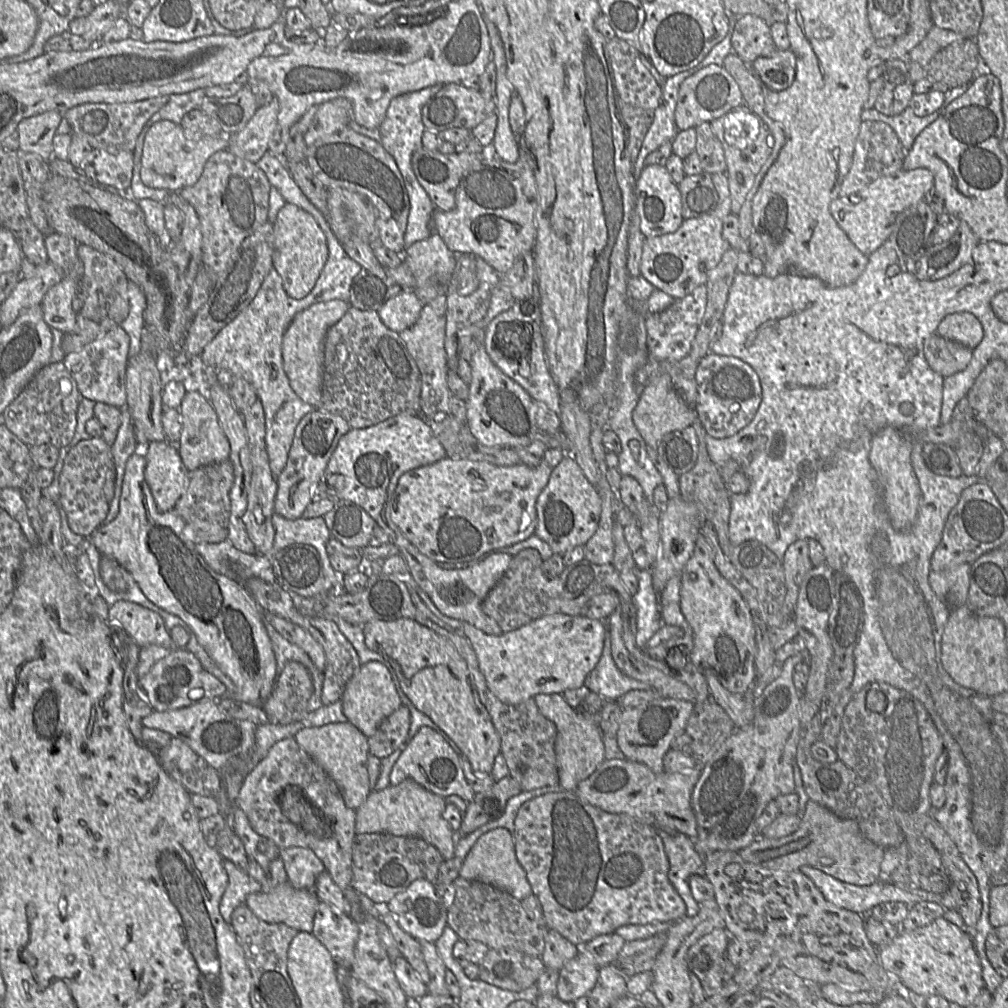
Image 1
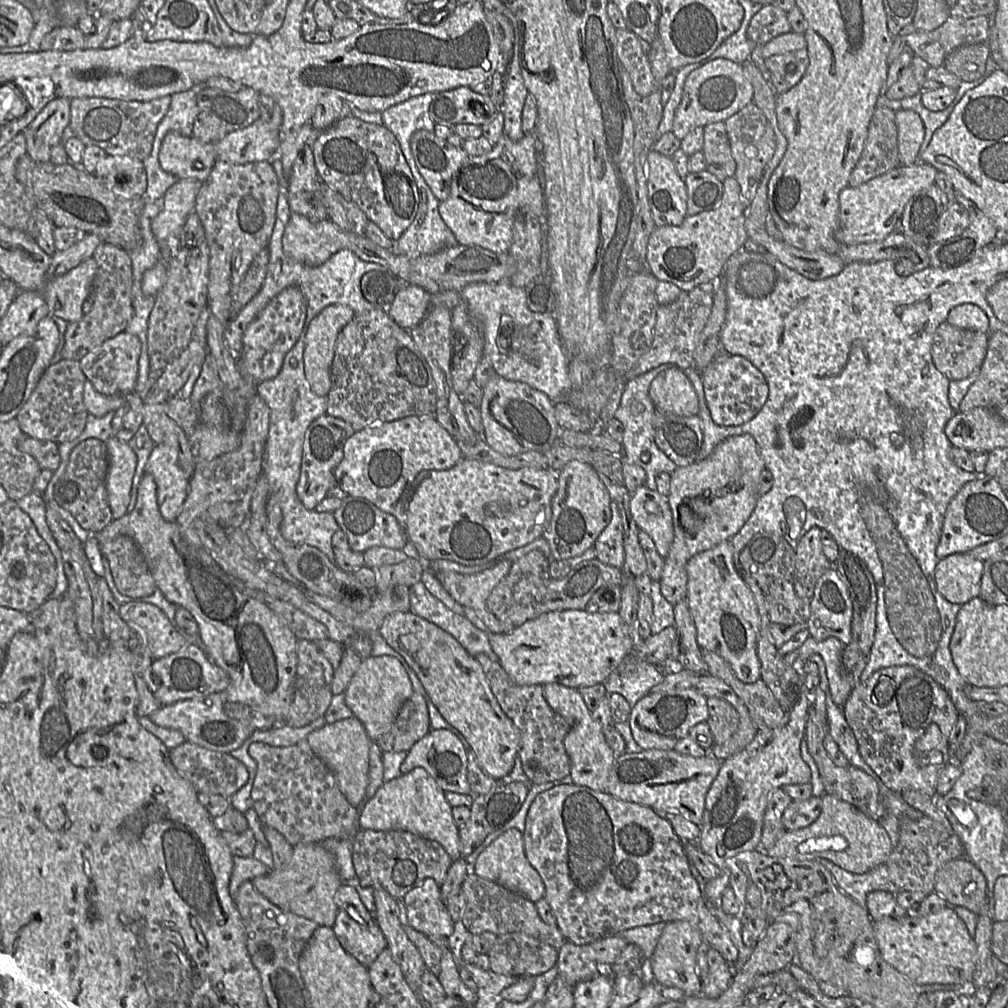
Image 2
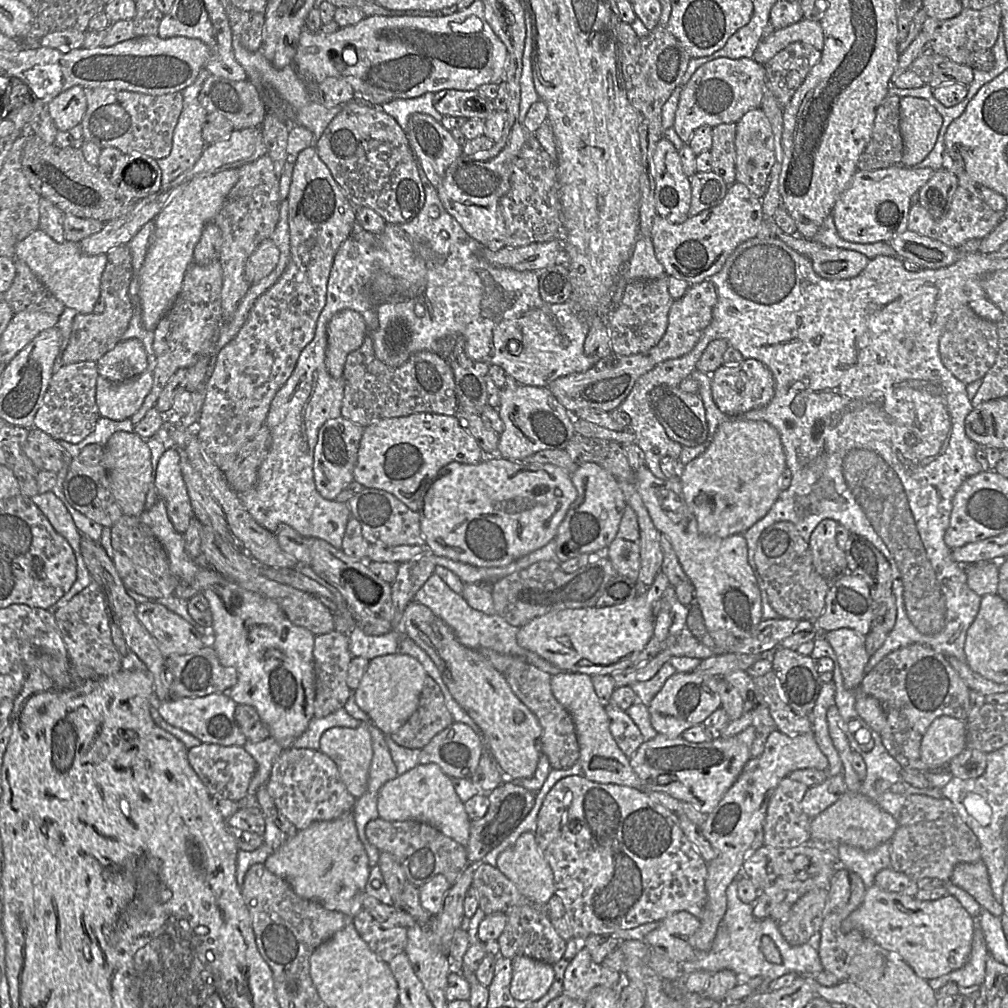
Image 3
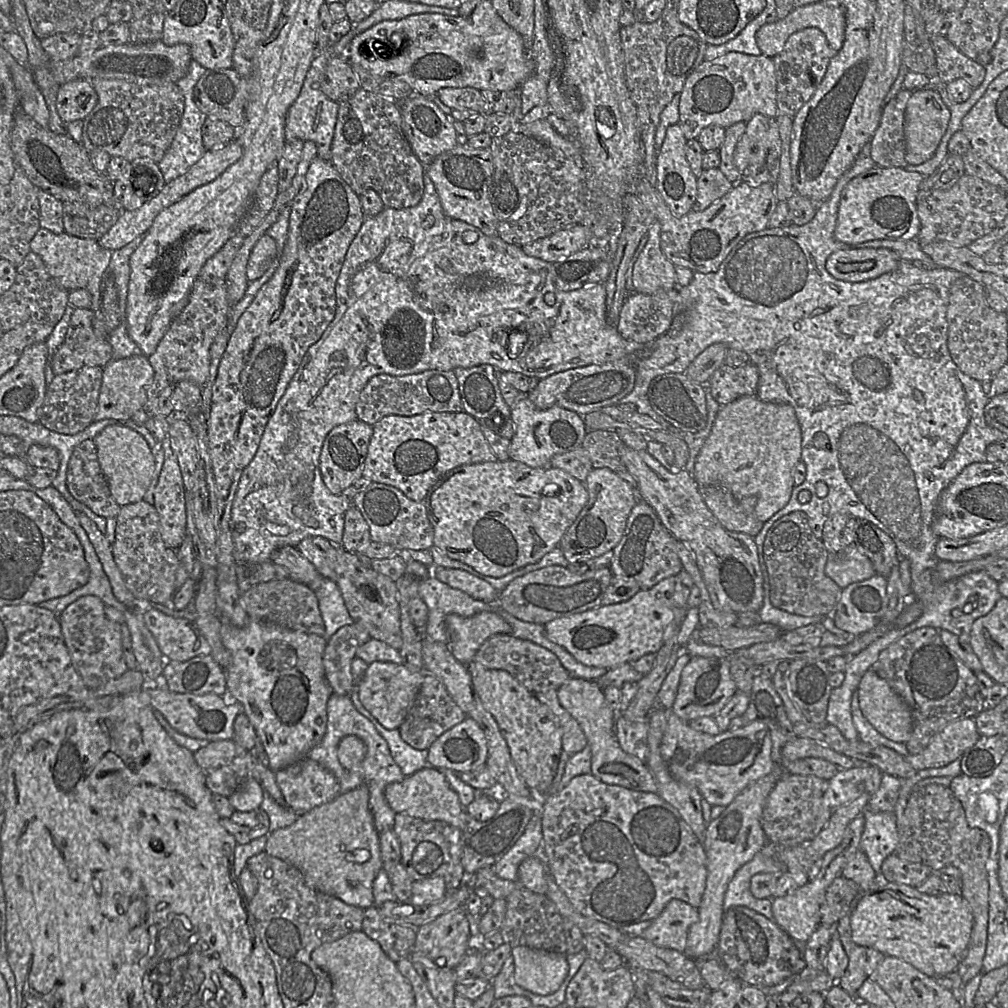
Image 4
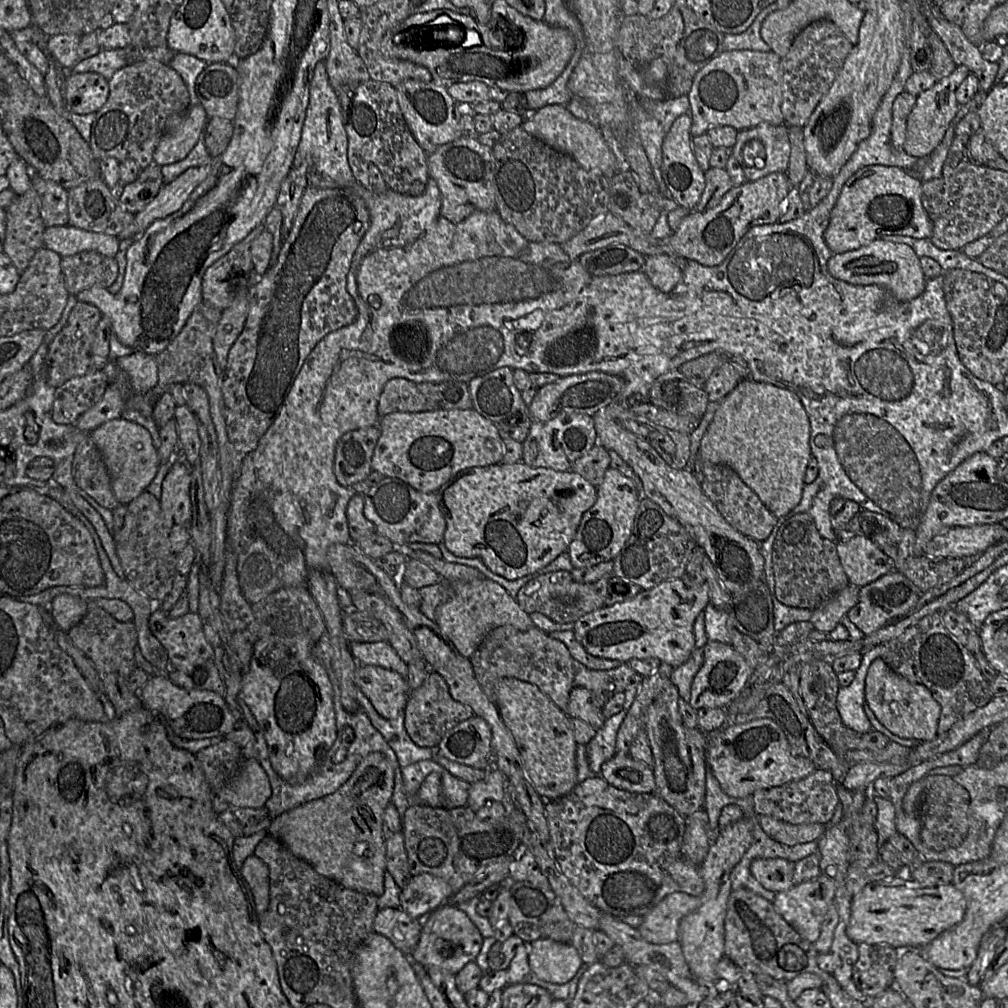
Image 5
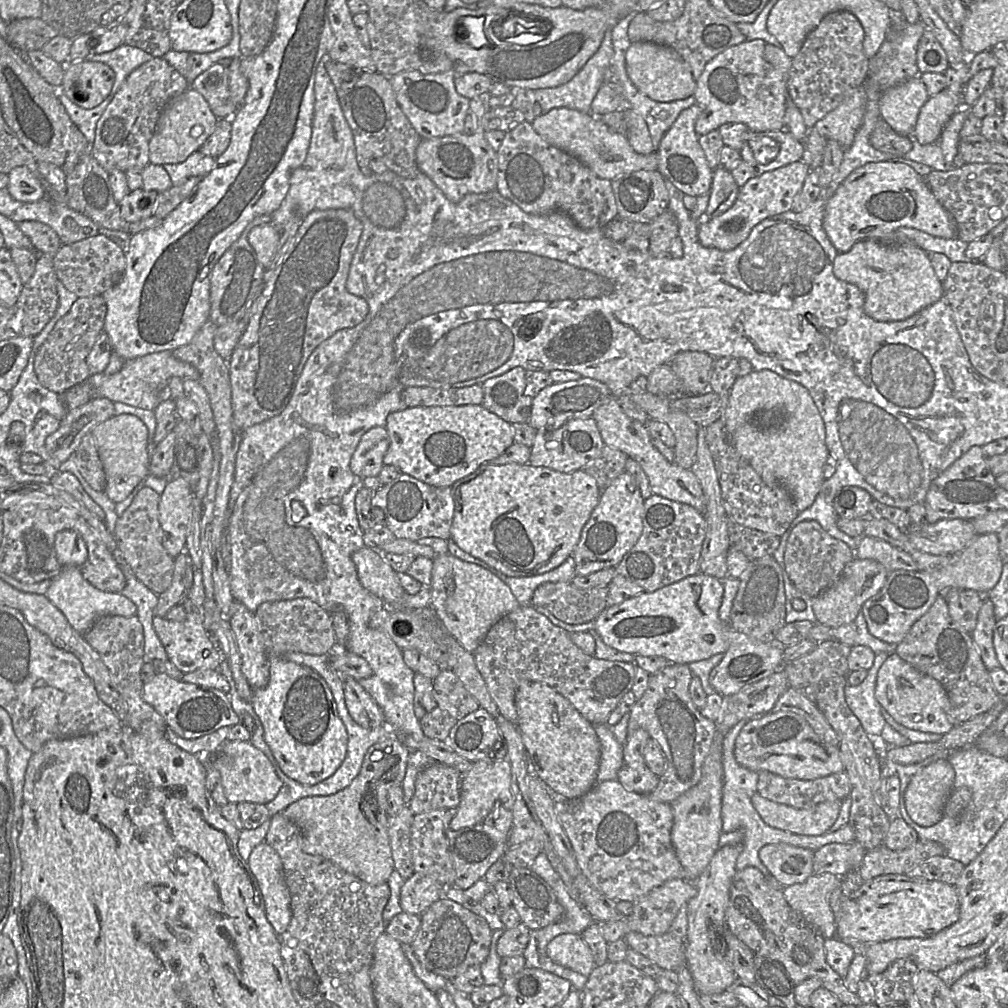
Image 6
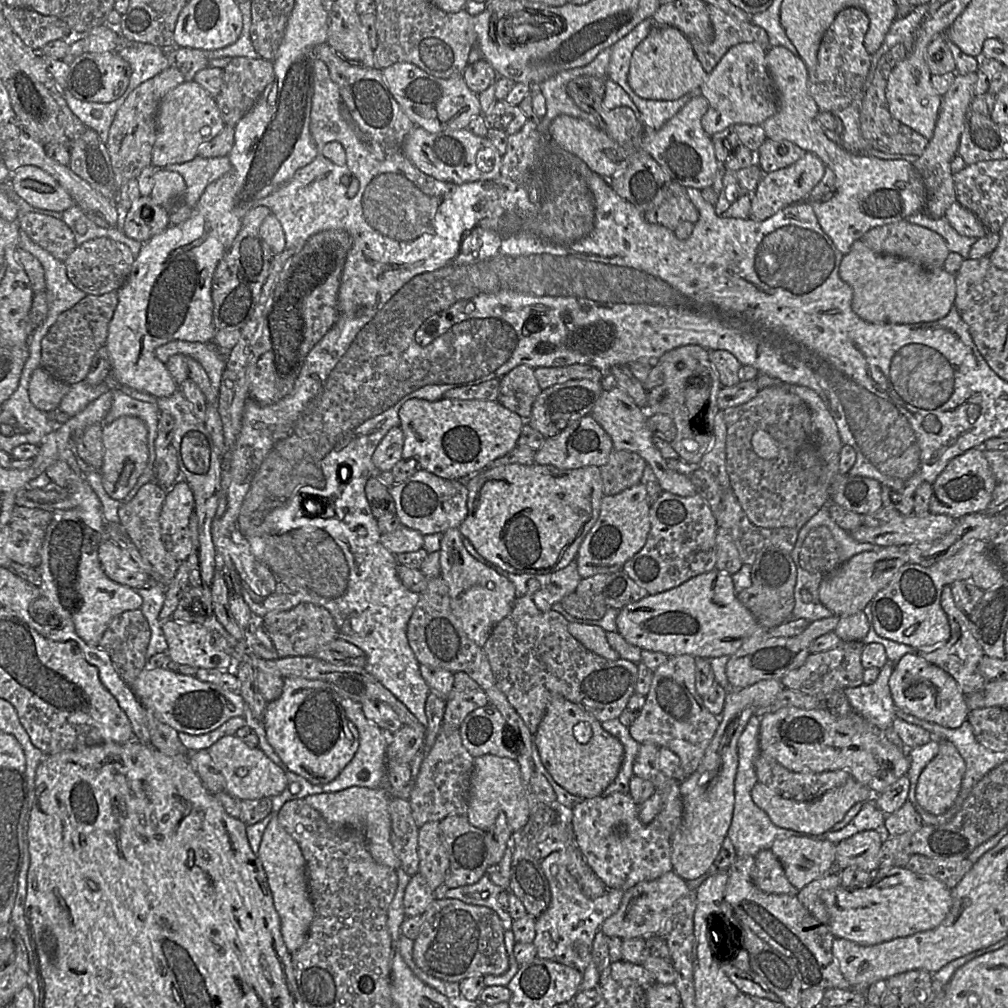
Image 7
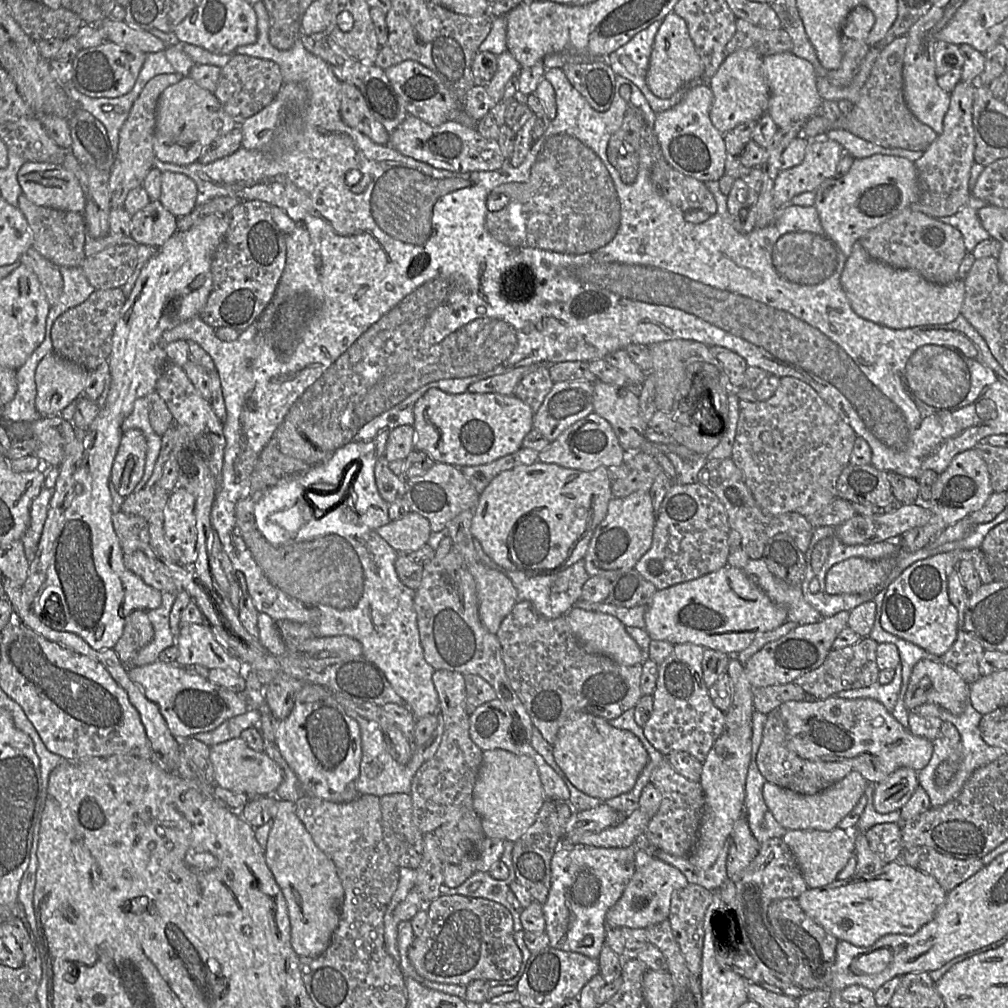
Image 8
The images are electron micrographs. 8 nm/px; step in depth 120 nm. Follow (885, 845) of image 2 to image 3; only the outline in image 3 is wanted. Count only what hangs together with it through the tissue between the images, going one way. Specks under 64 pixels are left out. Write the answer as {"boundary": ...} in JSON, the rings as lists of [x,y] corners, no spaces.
{"boundary":[[[846,791],[835,803],[811,819],[809,841],[847,844],[862,850],[872,850],[890,841],[896,828],[896,818],[882,811],[870,798],[860,792]]]}

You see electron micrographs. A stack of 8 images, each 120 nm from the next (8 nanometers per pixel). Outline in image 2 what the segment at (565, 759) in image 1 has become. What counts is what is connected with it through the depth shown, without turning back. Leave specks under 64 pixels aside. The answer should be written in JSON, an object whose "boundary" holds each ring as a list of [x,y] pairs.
{"boundary":[[[558,683],[544,685],[544,697],[548,705],[570,725],[565,736],[564,746],[570,759],[570,777],[572,783],[591,790],[606,792],[609,775],[616,756],[608,745],[601,726],[587,708],[578,689],[563,686]]]}

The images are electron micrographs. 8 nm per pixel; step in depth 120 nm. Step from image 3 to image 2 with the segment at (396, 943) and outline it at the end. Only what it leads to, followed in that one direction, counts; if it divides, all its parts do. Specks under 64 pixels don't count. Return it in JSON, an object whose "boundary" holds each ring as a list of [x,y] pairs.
{"boundary":[[[339,910],[332,928],[342,947],[364,966],[369,967],[388,948],[376,922],[360,922],[344,910]]]}

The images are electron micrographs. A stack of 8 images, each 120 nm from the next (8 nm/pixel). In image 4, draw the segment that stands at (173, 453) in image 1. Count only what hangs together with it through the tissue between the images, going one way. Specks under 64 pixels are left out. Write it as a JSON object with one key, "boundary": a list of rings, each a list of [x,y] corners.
{"boundary":[[[174,454],[165,458],[154,492],[154,508],[159,515],[161,535],[165,544],[177,550],[187,535],[186,490],[177,458]]]}

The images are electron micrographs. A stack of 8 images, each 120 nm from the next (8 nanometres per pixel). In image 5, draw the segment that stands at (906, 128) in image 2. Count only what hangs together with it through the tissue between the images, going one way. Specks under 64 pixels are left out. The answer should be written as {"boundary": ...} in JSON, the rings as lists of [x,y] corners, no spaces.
{"boundary":[[[957,66],[949,76],[937,80],[933,87],[917,96],[907,120],[906,141],[903,146],[907,154],[916,158],[928,157],[939,145],[960,106],[955,96],[956,89],[969,74],[966,66]]]}

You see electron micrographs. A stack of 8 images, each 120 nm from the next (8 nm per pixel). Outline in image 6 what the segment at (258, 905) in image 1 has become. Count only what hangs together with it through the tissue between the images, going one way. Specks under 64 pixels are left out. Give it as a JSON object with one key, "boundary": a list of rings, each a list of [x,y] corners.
{"boundary":[[[392,734],[368,749],[359,774],[349,786],[333,795],[304,797],[289,805],[282,813],[300,829],[303,851],[330,860],[370,885],[386,883],[394,871],[388,836],[388,792],[393,786],[402,784],[411,751],[402,738]]]}

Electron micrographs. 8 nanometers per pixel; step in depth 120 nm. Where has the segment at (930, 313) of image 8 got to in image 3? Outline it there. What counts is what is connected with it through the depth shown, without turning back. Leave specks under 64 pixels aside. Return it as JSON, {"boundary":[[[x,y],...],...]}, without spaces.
{"boundary":[[[772,224],[771,229],[775,237],[809,258],[814,271],[825,279],[853,278],[865,269],[870,260],[856,251],[827,247],[798,234],[785,234],[777,224]]]}

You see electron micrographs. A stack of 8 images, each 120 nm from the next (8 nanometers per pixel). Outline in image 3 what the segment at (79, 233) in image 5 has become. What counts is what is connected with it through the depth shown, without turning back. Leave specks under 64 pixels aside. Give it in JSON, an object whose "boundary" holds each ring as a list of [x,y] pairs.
{"boundary":[[[37,229],[16,245],[15,260],[17,259],[25,262],[66,308],[75,309],[80,314],[94,313],[94,306],[100,298],[100,279],[107,262],[106,254],[85,255],[79,243],[57,243]]]}

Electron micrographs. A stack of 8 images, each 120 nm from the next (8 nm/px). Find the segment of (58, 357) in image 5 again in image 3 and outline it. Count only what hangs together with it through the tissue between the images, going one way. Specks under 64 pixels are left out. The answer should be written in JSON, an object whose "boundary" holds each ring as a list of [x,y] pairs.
{"boundary":[[[119,245],[106,254],[107,262],[100,279],[100,299],[104,303],[104,310],[101,313],[80,314],[74,317],[68,344],[62,352],[62,365],[73,364],[81,361],[97,362],[105,353],[112,350],[120,341],[126,331],[132,317],[132,301],[128,293],[132,277],[132,257],[128,245]]]}

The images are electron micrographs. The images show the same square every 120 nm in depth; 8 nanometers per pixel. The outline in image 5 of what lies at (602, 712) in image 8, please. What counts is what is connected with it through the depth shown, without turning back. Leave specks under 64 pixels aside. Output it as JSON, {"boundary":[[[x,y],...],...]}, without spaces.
{"boundary":[[[511,625],[492,629],[469,659],[478,683],[495,704],[499,681],[503,678],[514,677],[537,686],[565,713],[573,688],[586,688],[595,700],[595,705],[603,708],[611,696],[624,692],[629,679],[636,673],[628,663],[621,663],[609,670],[589,669],[571,656],[563,642],[552,638],[535,625],[526,631],[521,631]]]}

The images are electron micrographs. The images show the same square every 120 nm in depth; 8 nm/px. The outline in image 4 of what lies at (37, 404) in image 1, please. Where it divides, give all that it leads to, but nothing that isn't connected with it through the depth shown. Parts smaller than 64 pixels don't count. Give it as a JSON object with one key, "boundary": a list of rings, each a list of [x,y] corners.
{"boundary":[[[85,366],[79,370],[55,375],[47,385],[39,422],[51,431],[66,435],[75,435],[90,426],[98,408],[103,369]]]}

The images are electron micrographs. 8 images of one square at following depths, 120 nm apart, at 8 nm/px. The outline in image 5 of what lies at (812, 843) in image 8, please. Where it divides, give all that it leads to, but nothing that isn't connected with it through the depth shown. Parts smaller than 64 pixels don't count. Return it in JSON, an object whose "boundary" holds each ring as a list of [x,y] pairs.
{"boundary":[[[783,858],[755,859],[750,870],[764,889],[778,893],[794,885],[795,863]]]}

